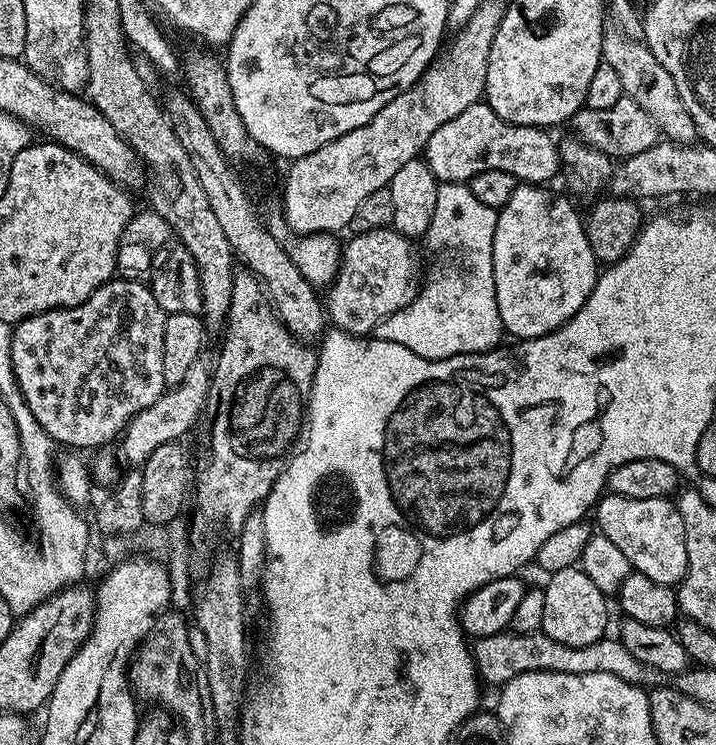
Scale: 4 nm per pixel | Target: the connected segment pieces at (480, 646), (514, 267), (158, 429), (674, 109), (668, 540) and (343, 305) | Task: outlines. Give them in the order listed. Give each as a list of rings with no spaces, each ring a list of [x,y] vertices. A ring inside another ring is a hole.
[[[499,632],[493,636],[481,636],[471,645],[470,651],[472,659],[476,661],[476,671],[483,683],[496,684],[495,686],[503,686],[510,682],[512,678],[523,672],[537,672],[538,670],[546,670],[547,672],[565,672],[566,674],[594,674],[595,672],[605,672],[606,674],[614,674],[618,678],[622,678],[631,684],[647,685],[648,676],[650,677],[650,669],[648,669],[638,658],[634,658],[634,654],[630,654],[630,650],[626,650],[626,646],[622,646],[619,639],[605,638],[594,642],[590,646],[566,646],[562,642],[554,642],[554,638],[550,638],[545,632]]]
[[[517,183],[514,194],[510,194],[510,202],[506,202],[496,214],[492,257],[498,314],[502,314],[505,333],[509,337],[516,336],[517,341],[533,340],[558,330],[582,310],[596,285],[598,261],[594,250],[590,250],[581,213],[580,216],[576,213],[577,205],[567,195],[559,196],[550,189],[539,184]]]
[[[203,359],[190,366],[190,374],[182,383],[169,387],[163,396],[146,410],[142,410],[131,420],[122,433],[124,440],[124,456],[129,465],[142,466],[154,450],[163,444],[174,444],[183,441],[184,435],[196,424],[200,411],[204,408],[204,398],[210,394],[210,368]]]
[[[605,27],[602,38],[602,60],[603,63],[614,66],[614,71],[622,82],[624,94],[634,102],[638,102],[638,106],[642,106],[646,114],[650,114],[661,137],[673,140],[675,144],[697,143],[698,133],[694,126],[694,118],[690,118],[678,94],[678,86],[674,86],[674,78],[666,74],[666,66],[662,66],[658,58],[654,58],[654,54],[644,41],[628,38],[616,27]]]
[[[604,494],[595,505],[594,516],[595,512],[594,524],[599,535],[610,538],[610,542],[626,554],[635,571],[646,574],[646,578],[654,578],[654,582],[673,586],[684,579],[688,569],[686,530],[682,526],[682,514],[678,514],[671,499],[622,498]]]
[[[389,226],[387,228],[375,228],[374,230],[370,230],[369,232],[356,232],[353,235],[353,240],[349,242],[349,244],[345,243],[342,248],[342,255],[340,257],[340,268],[336,272],[336,278],[332,281],[330,287],[326,292],[326,312],[330,317],[331,323],[332,320],[337,329],[342,332],[348,332],[352,336],[366,336],[372,333],[375,333],[376,327],[383,322],[387,316],[390,314],[394,314],[398,310],[404,308],[411,300],[416,297],[416,295],[420,292],[420,286],[422,283],[422,272],[420,276],[420,256],[416,253],[416,248],[411,239],[409,237],[403,236],[402,233],[396,231],[395,228]]]

